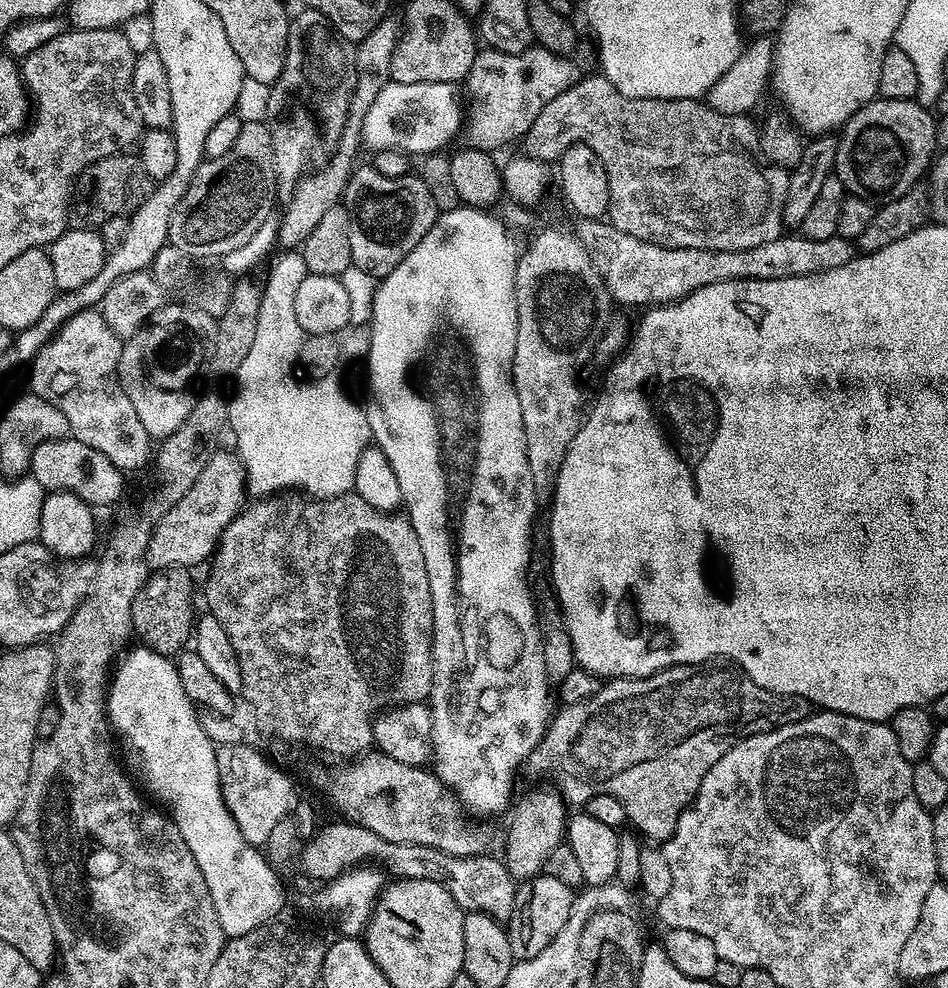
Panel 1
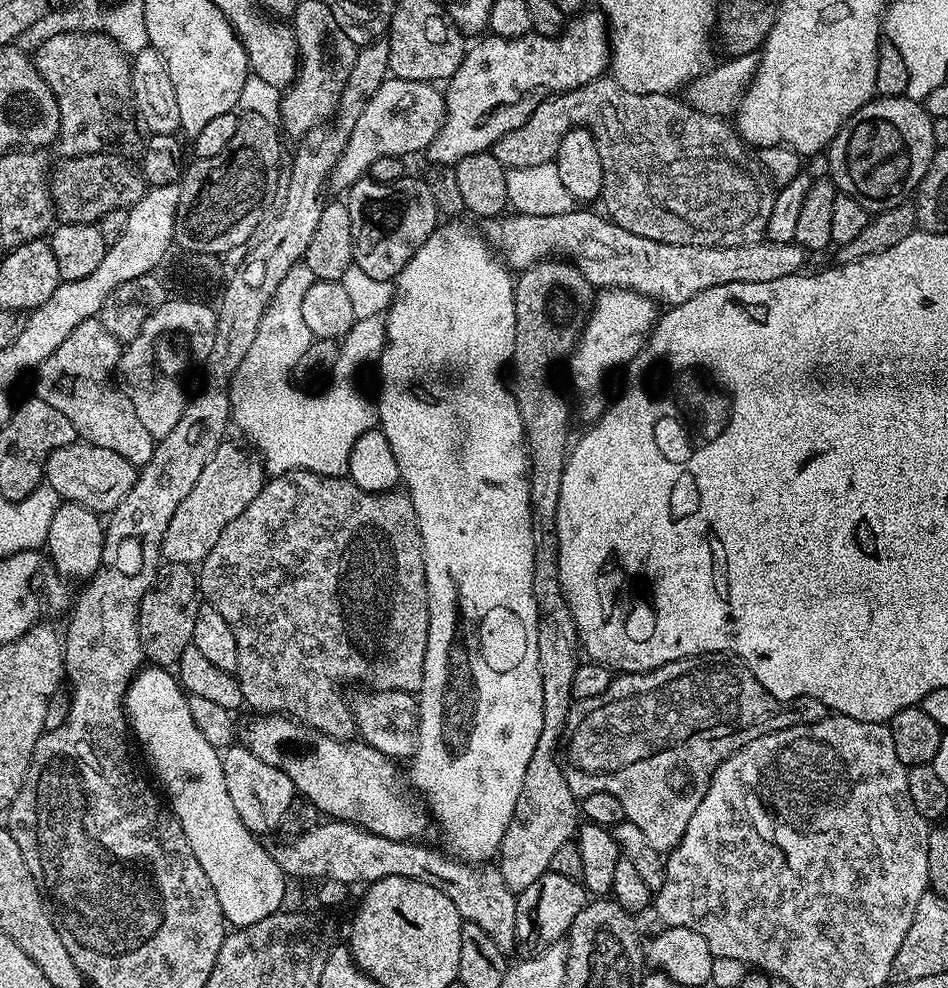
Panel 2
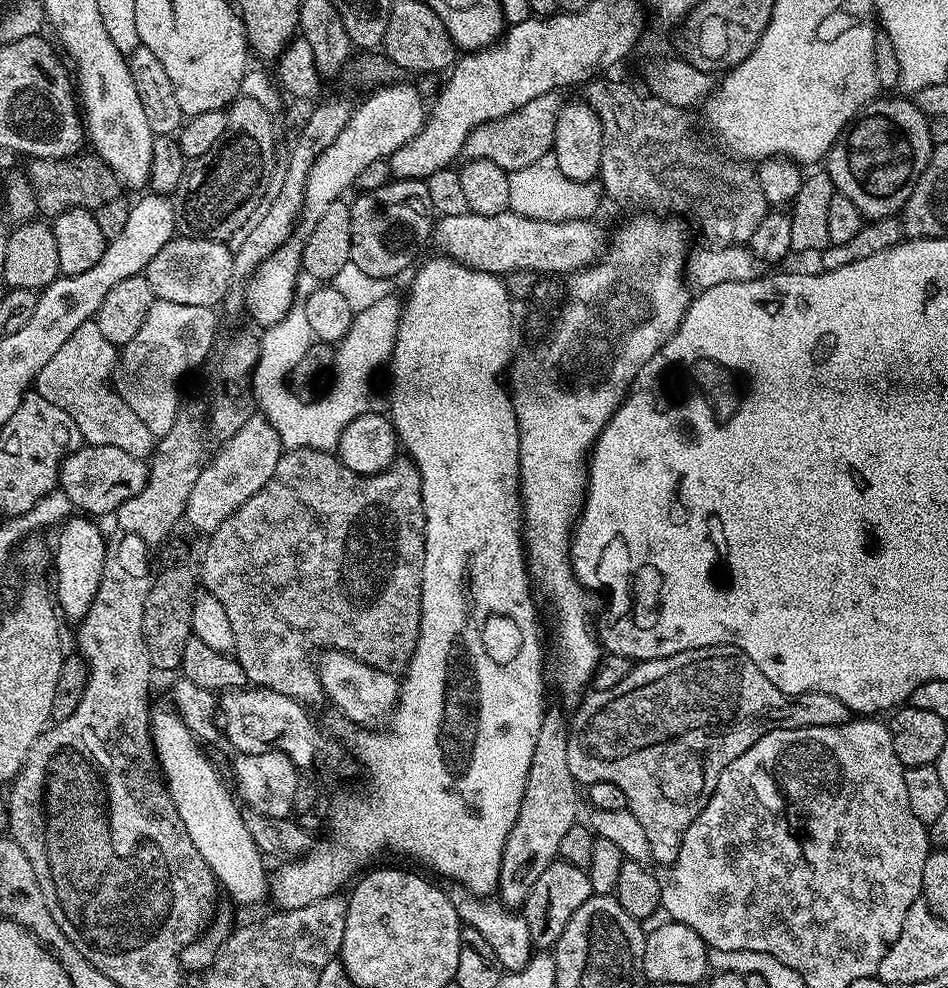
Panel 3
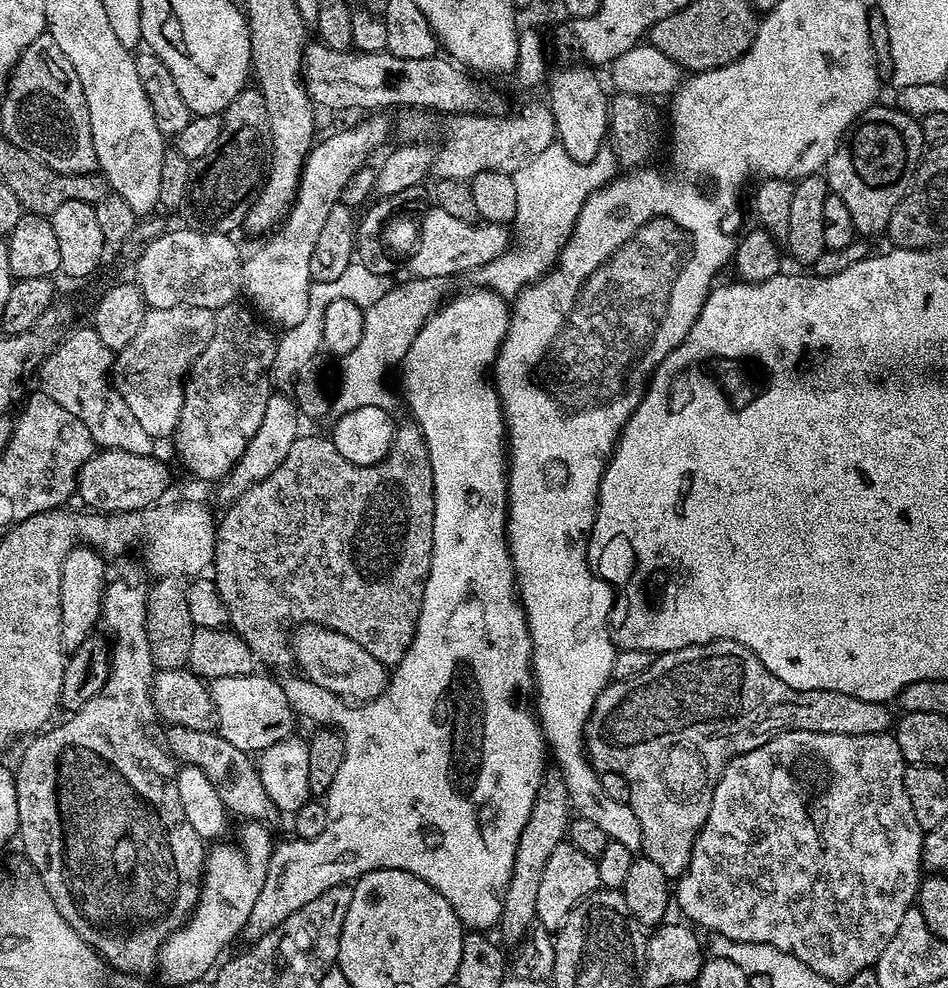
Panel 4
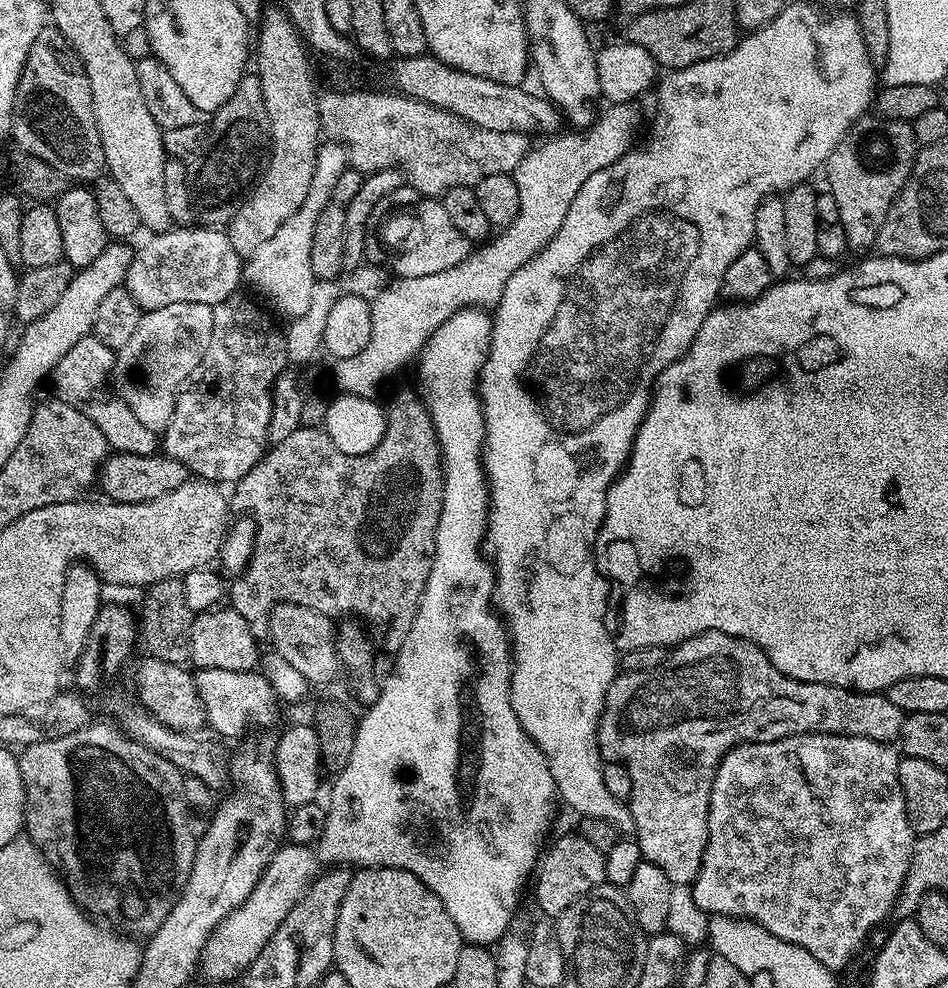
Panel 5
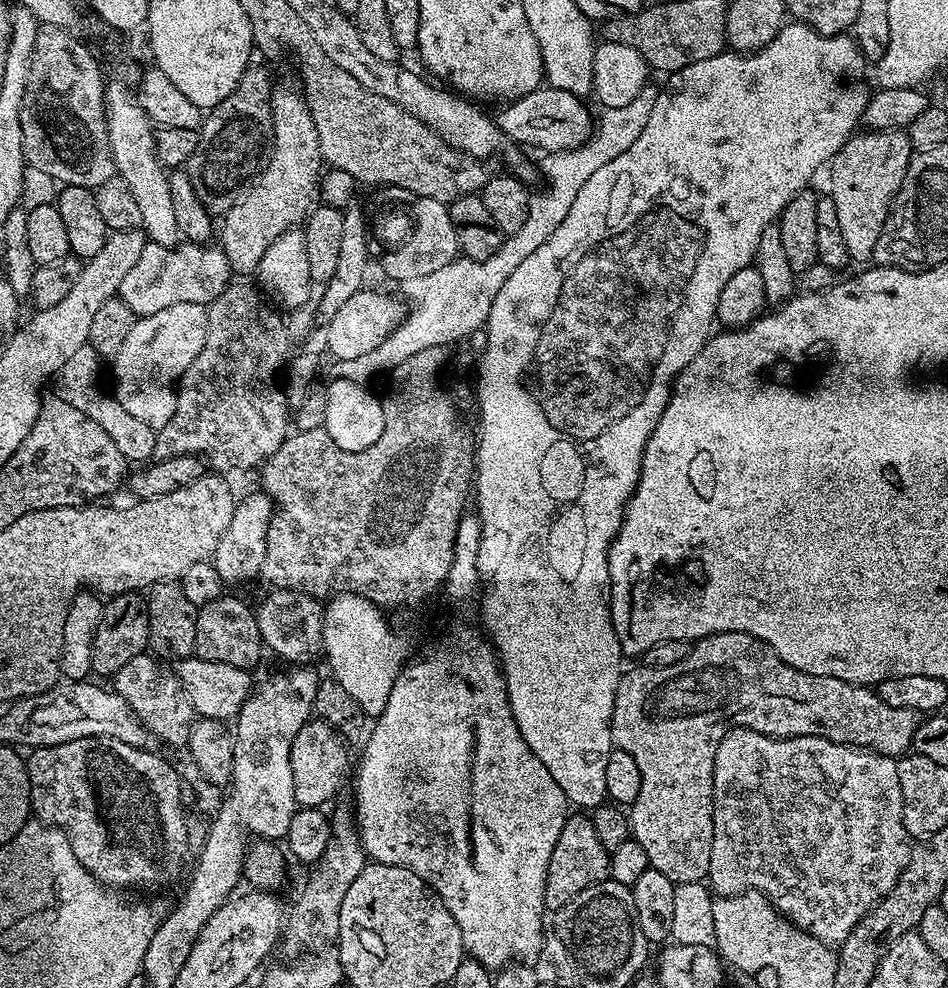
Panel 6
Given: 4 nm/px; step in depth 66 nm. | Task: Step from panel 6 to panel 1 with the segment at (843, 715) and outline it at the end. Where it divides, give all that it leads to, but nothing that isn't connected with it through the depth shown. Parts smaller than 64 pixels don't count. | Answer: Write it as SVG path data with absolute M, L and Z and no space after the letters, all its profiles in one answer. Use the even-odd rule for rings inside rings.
M705 662L702 664L675 664L672 668L655 672L649 676L612 678L596 691L595 696L577 704L561 707L559 710L561 712L557 716L555 713L549 719L544 736L528 755L526 769L528 768L529 774L549 776L553 780L551 783L554 785L555 791L559 792L569 805L576 804L572 806L584 805L587 800L594 798L594 794L610 794L612 797L618 798L618 802L622 802L628 815L627 823L633 829L638 830L641 837L649 836L652 839L649 841L652 842L665 842L673 834L680 813L691 804L693 796L696 795L696 791L702 784L702 778L706 778L706 774L712 770L714 762L718 762L718 758L722 758L722 754L726 754L728 749L734 747L737 740L745 740L747 736L753 736L759 732L769 732L775 728L798 722L802 718L811 716L814 708L806 698L801 696L779 696L770 690L762 690L762 686L755 684L746 673L735 666L729 666L724 662Z

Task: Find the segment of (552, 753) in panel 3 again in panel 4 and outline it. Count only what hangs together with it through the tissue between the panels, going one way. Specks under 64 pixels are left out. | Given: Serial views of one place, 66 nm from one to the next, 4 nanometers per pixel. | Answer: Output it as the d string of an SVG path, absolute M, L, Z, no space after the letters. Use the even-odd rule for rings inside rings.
M545 771L544 781L540 784L536 801L530 810L530 818L518 838L510 882L504 891L498 932L504 935L505 945L519 945L525 939L526 930L533 927L542 870L546 870L546 862L550 859L550 854L554 854L554 846L558 846L565 839L569 819L570 805L566 782L561 778L559 771ZM524 928L526 928L525 933Z

